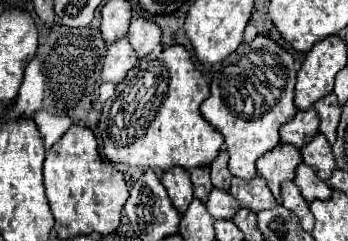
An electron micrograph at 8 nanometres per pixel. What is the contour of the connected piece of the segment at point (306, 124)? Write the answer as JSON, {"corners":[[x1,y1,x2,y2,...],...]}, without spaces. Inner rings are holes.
{"corners":[[313,108,297,112,293,120,281,126,281,144,291,144,295,148,303,148,313,140,319,128,319,118]]}

